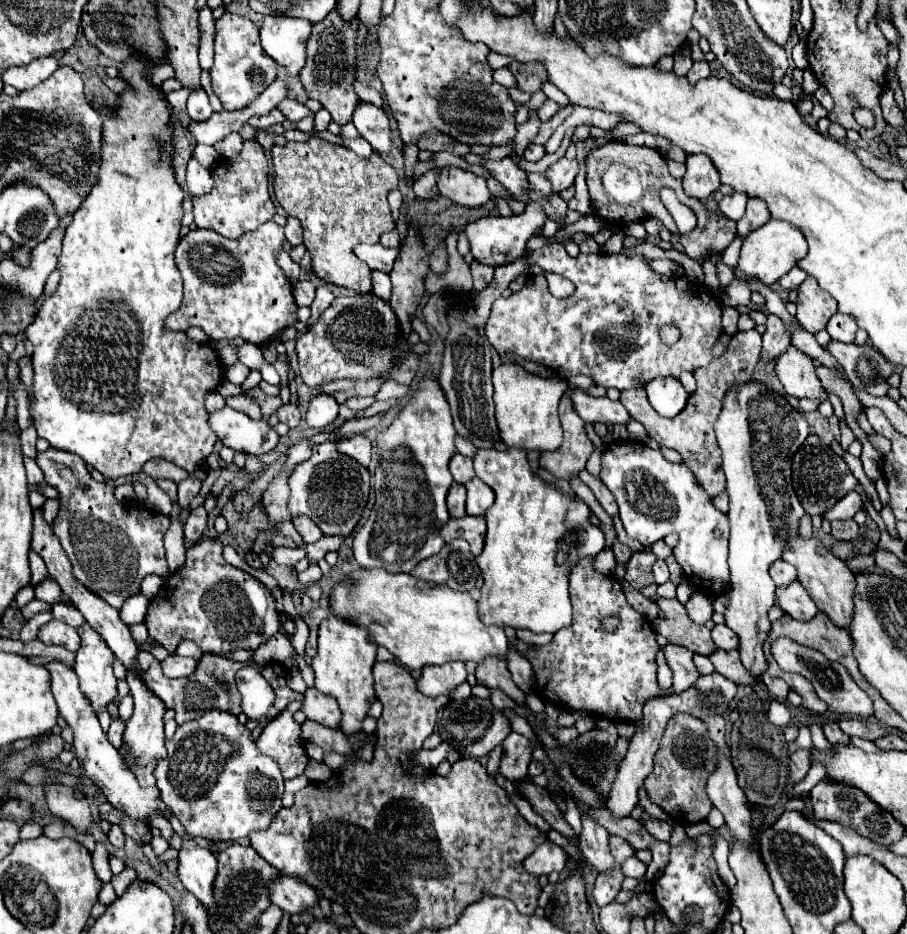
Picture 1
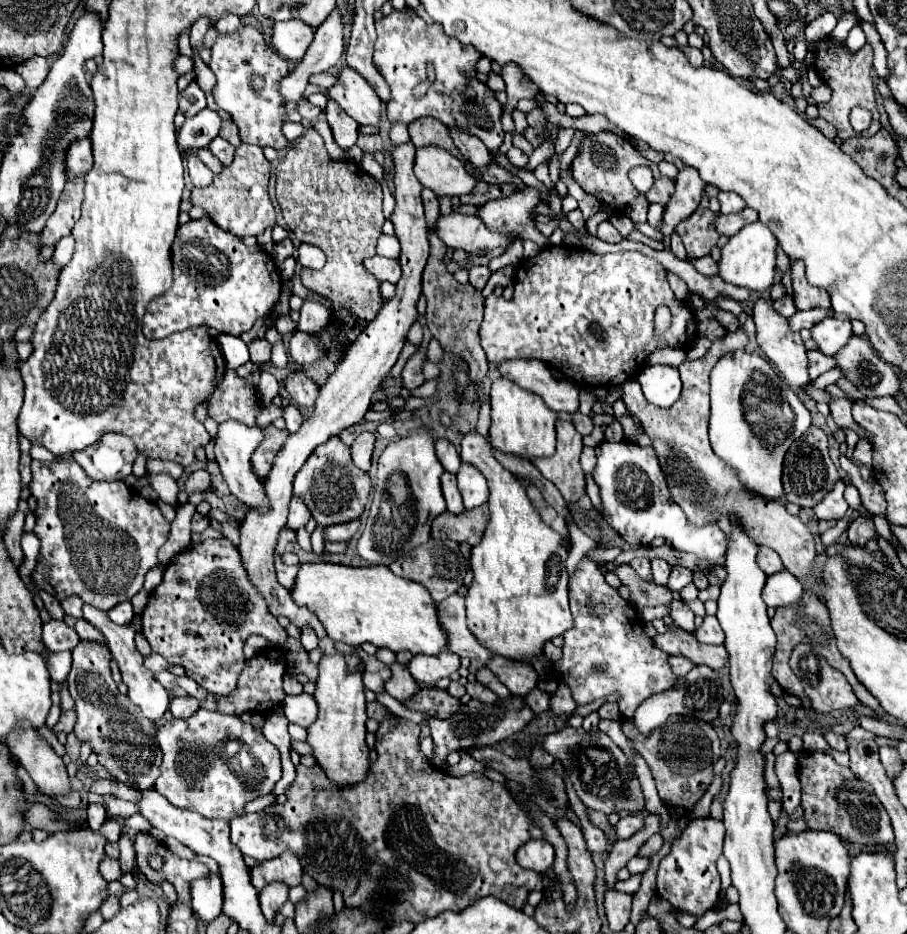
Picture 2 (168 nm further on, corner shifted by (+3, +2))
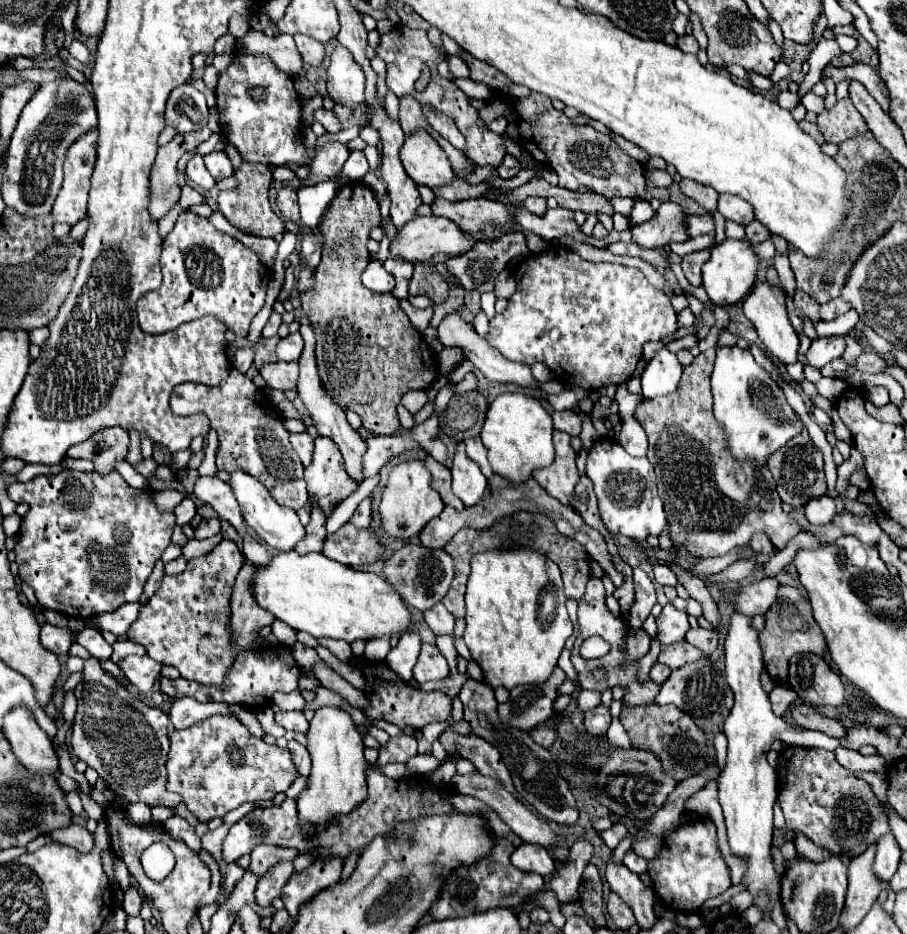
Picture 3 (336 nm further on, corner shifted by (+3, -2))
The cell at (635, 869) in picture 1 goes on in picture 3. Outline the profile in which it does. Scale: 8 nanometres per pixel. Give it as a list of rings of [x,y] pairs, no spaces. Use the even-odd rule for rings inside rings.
[[[632,850],[626,852],[626,856],[624,856],[622,862],[624,862],[626,868],[630,868],[630,870],[636,872],[636,874],[644,874],[644,872],[648,872],[648,862],[646,862],[644,858],[640,858],[638,854],[634,854]]]

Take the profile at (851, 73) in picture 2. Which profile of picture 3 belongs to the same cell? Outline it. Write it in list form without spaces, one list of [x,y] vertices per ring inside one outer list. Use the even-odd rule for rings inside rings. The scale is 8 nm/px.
[[[848,98],[840,100],[832,110],[818,114],[818,128],[826,142],[834,144],[840,144],[846,138],[854,138],[868,130],[864,118],[858,114],[858,110],[854,110],[854,104]]]

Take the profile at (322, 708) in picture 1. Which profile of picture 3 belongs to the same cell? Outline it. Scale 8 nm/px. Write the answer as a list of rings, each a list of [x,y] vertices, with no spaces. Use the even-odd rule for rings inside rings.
[[[276,712],[276,724],[292,732],[308,732],[308,720],[302,712]]]

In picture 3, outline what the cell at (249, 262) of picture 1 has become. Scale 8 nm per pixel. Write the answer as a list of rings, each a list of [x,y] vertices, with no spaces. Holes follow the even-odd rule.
[[[182,212],[172,232],[164,238],[160,266],[164,274],[162,286],[146,292],[136,306],[140,328],[146,334],[162,334],[182,322],[214,314],[226,322],[230,332],[238,338],[246,338],[252,318],[264,306],[270,280],[256,252],[216,230],[208,218],[194,212]]]

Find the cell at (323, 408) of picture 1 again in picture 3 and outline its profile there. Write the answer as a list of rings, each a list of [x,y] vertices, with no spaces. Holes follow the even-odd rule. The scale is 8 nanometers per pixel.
[[[270,362],[260,368],[260,376],[270,388],[294,390],[298,382],[298,362]]]

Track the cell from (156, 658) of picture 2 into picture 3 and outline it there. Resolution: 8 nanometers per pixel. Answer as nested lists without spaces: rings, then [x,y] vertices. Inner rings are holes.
[[[126,656],[118,662],[118,666],[140,692],[148,692],[154,686],[162,668],[162,664],[154,662],[150,656]]]

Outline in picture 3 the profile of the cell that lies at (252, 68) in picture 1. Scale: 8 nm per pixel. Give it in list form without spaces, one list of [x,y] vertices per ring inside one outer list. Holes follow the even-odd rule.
[[[244,52],[234,56],[232,64],[218,78],[218,110],[222,134],[240,152],[242,160],[268,166],[284,162],[310,164],[300,138],[302,100],[294,90],[294,78],[276,70],[268,56],[250,56]]]

